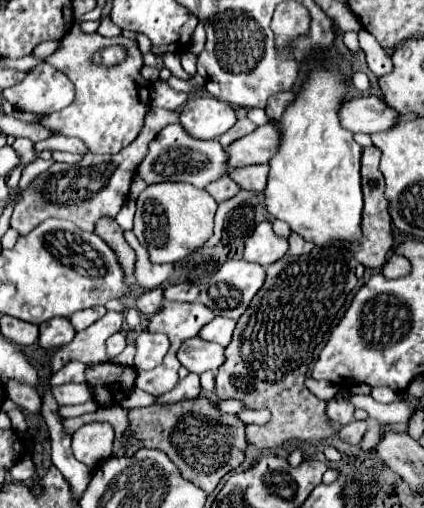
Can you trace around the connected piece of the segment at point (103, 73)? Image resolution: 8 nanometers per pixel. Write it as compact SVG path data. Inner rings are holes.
M75 24L60 41L60 47L55 54L47 58L51 66L61 70L71 78L75 84L75 100L69 108L53 112L41 118L41 124L63 134L63 136L77 136L81 138L89 152L93 154L117 154L121 148L131 144L143 128L143 118L149 110L149 90L151 82L143 80L139 70L143 66L141 52L135 40L117 36L117 38L103 38L97 32L85 34ZM105 46L125 46L129 50L129 58L117 66L97 66L93 62L93 54Z

